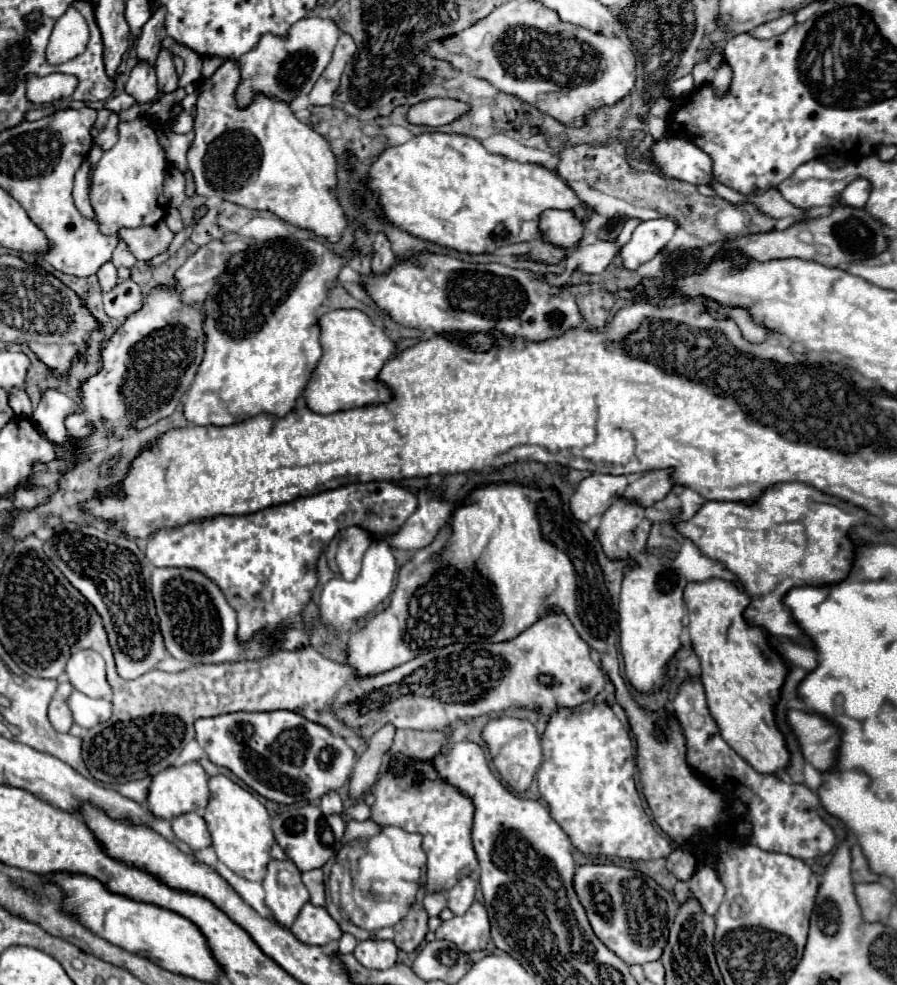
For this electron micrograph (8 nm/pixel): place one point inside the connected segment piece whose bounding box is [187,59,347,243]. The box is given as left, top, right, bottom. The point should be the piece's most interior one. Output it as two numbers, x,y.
261,156

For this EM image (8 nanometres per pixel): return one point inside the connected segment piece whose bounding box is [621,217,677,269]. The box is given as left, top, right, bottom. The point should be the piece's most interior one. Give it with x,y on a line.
651,236

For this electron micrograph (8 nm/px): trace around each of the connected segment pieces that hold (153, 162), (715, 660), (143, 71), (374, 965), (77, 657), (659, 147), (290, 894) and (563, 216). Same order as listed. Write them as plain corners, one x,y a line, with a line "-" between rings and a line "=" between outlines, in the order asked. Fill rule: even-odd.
137,117
133,121
121,121
117,125
119,141
103,153
93,171
91,205
99,219
99,229
105,235
117,235
121,227
145,227
159,223
167,213
167,199
163,185
167,177
167,157
159,143
159,133
149,117
-
127,135
135,135
137,143
131,143
=
709,579
703,583
689,583
685,587
685,601
689,609
689,633
697,657
701,659
701,677
707,693
707,707
711,717
717,721
721,737
741,755
755,771
763,775
777,775
791,765
791,753
785,743
783,731
775,721
775,705
779,703
783,683
789,675
789,665
785,657
779,655
777,647
769,641
767,629
755,629
743,617
751,597
741,591
735,583
723,579
=
139,61
133,67
125,91
131,93
137,103
147,103
159,93
155,69
153,69
153,65
149,61
=
367,939
355,947
355,959
369,969
389,969
397,961
397,947
393,941
=
83,649
69,657
65,675
77,691
89,697
111,697
111,687
105,679
105,661
91,649
=
665,137
653,145
655,165
671,179
693,185
711,185
711,157
687,139
=
271,859
267,865
267,875
263,879
265,905
273,917
291,927
301,907
309,901
309,893
301,881
301,871
291,861
=
557,209
545,211
541,215
539,225
551,243
567,249
575,249
585,231
585,225
571,211
557,211

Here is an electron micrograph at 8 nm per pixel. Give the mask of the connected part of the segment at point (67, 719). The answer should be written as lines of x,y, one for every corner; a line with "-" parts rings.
55,697
49,703
49,721
57,731
61,731
61,733
69,731
69,727
73,725
73,719
71,719
71,711
69,711
65,699

